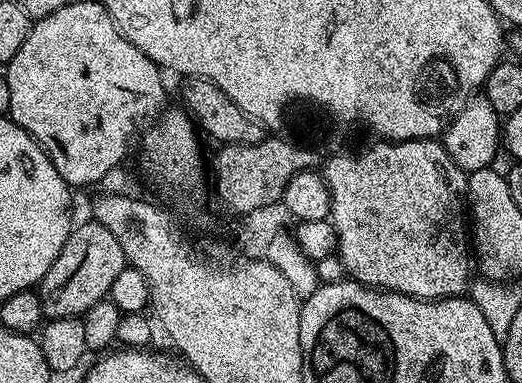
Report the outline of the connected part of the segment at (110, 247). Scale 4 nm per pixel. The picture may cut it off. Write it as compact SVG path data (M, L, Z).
M87 221L73 228L64 241L64 249L60 249L60 257L52 261L52 269L42 279L40 294L42 297L42 314L47 320L60 317L79 318L86 314L92 305L107 298L112 289L112 281L127 267L124 249L120 249L120 241L104 229L104 225Z

